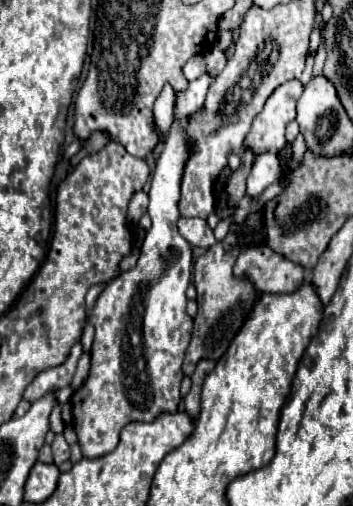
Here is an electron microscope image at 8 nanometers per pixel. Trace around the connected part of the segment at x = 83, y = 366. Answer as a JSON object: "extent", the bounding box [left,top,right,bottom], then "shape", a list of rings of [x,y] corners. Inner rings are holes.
{"extent":[72,352,90,390],"shape":[[[84,352],[78,360],[78,368],[76,368],[76,374],[74,374],[74,380],[72,380],[74,390],[78,390],[84,384],[84,380],[88,378],[88,370],[90,370],[90,354]]]}

